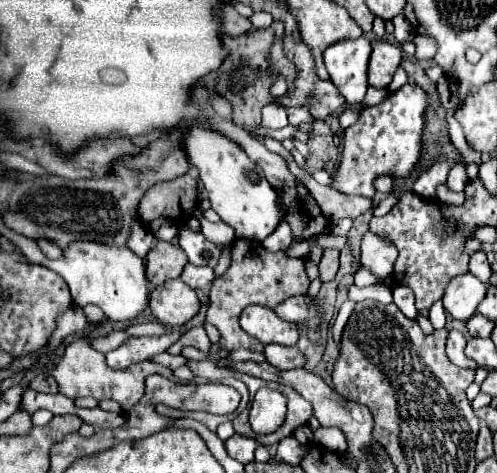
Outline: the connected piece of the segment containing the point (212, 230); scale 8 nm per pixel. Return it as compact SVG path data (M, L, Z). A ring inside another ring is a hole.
M201 218L201 232L205 234L207 240L211 240L217 246L223 246L223 244L229 244L235 240L235 230L225 222L213 224L213 222Z

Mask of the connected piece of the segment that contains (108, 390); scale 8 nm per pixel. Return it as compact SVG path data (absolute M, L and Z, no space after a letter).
M79 336L77 340L73 340L67 348L65 348L65 354L63 358L55 364L53 368L53 376L55 380L59 382L59 390L69 396L69 398L79 398L79 396L93 396L97 400L115 400L121 404L123 412L129 412L143 396L143 388L145 388L145 378L149 374L163 374L167 378L171 378L173 381L179 380L175 378L173 370L161 366L161 364L155 364L155 362L139 362L137 366L131 366L131 370L111 370L107 364L105 364L105 354L97 352L93 346L91 346L91 340L87 336Z

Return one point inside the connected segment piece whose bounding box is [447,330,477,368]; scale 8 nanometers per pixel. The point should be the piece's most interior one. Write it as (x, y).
(456, 341)

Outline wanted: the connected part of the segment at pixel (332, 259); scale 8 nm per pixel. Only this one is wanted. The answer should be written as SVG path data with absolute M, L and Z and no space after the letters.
M323 250L323 258L319 262L319 278L321 282L331 282L339 268L339 250Z

